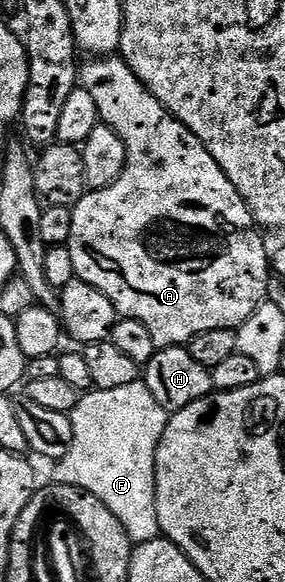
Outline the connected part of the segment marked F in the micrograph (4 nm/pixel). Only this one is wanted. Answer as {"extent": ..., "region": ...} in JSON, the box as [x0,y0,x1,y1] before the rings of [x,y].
{"extent":[54,380,169,545],"region":[[[138,380],[129,383],[129,387],[113,387],[113,391],[92,388],[90,391],[84,392],[80,396],[77,407],[69,416],[73,427],[73,443],[67,454],[54,466],[54,480],[60,485],[72,485],[97,495],[97,499],[101,499],[101,503],[105,503],[105,507],[109,507],[109,511],[113,511],[113,515],[117,515],[117,519],[121,519],[121,527],[125,527],[125,531],[130,535],[135,545],[152,541],[153,538],[160,536],[161,530],[157,519],[157,503],[155,502],[155,452],[161,443],[161,435],[165,435],[169,411],[165,407],[161,407],[161,403],[157,403],[157,399],[153,399],[153,391],[149,391],[147,384],[142,380]]]}

